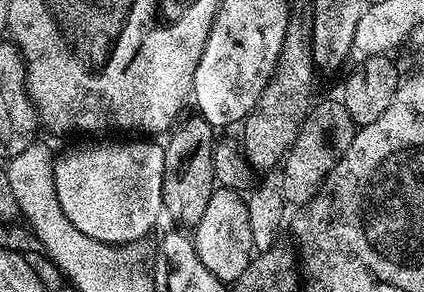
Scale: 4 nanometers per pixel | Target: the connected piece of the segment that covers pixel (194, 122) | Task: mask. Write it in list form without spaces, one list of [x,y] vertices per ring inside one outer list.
[[[199,116],[186,118],[167,135],[166,141],[163,143],[163,213],[167,217],[169,214],[180,225],[177,227],[195,228],[198,220],[202,220],[202,212],[206,212],[206,203],[209,202],[213,189],[217,185],[216,177],[212,171],[212,148],[214,145],[212,134],[214,134],[214,127],[205,118]]]

